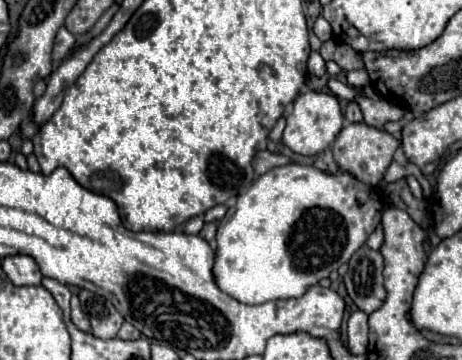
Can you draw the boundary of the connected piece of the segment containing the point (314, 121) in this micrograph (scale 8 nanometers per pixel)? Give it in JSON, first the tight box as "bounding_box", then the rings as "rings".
{"bounding_box":[282,90,344,156],"rings":[[[316,90],[306,92],[294,100],[292,112],[286,118],[282,140],[292,152],[302,156],[314,156],[326,150],[336,140],[338,132],[342,130],[342,124],[344,124],[344,114],[336,96],[332,96],[330,92],[316,92]]]}

